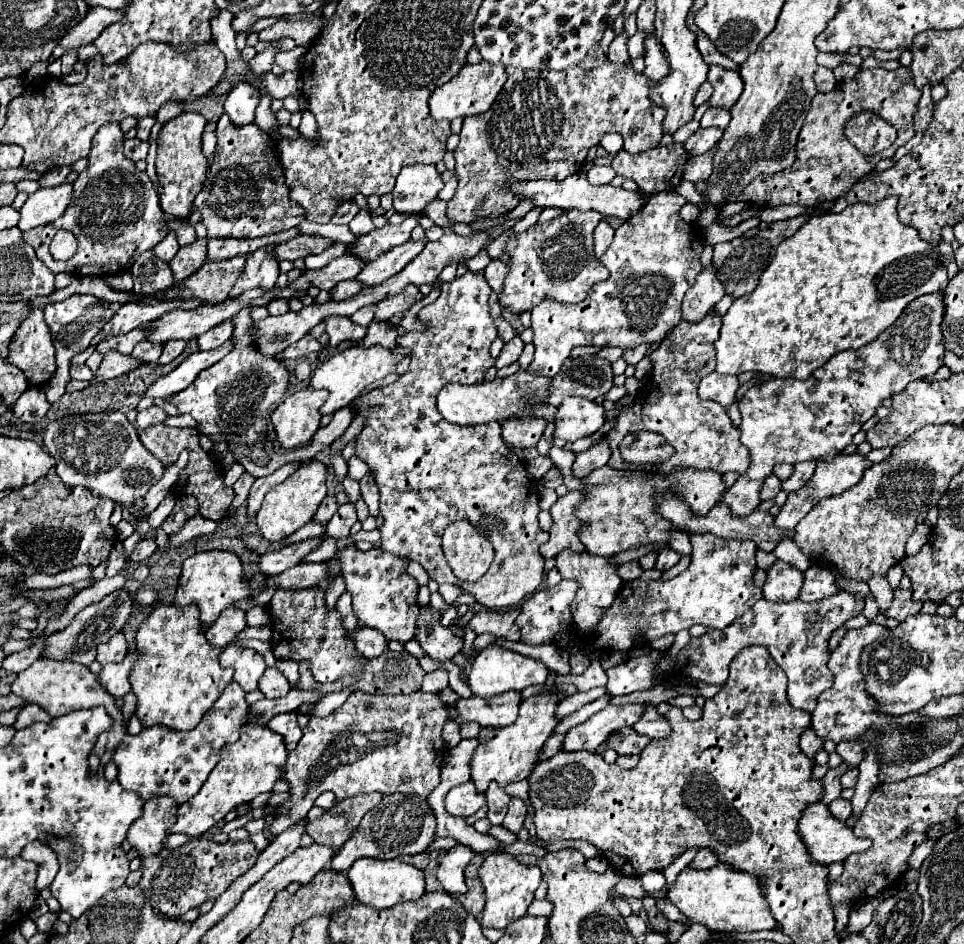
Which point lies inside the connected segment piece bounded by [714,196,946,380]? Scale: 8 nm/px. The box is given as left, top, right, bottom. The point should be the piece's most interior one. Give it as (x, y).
(842, 279)

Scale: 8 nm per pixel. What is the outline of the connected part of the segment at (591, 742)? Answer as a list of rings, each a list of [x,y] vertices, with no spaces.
[[[622,704],[622,706],[606,706],[586,722],[568,730],[564,738],[562,750],[576,752],[576,750],[600,750],[606,736],[622,726],[634,726],[648,704]]]

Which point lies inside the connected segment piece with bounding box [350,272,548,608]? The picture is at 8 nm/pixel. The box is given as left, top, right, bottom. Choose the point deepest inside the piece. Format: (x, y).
(430, 473)

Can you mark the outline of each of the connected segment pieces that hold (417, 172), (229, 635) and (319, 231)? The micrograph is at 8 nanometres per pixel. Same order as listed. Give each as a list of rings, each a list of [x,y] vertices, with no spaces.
[[[414,164],[404,168],[392,190],[394,196],[394,210],[402,214],[418,214],[438,196],[444,188],[444,182],[436,170],[436,166],[422,166]]]
[[[228,608],[222,616],[206,630],[206,638],[212,646],[224,648],[236,640],[236,636],[246,628],[246,612],[240,608]]]
[[[304,220],[296,228],[301,233],[320,235],[347,245],[355,241],[355,235],[350,231],[348,225],[335,225],[332,223],[318,224]]]

